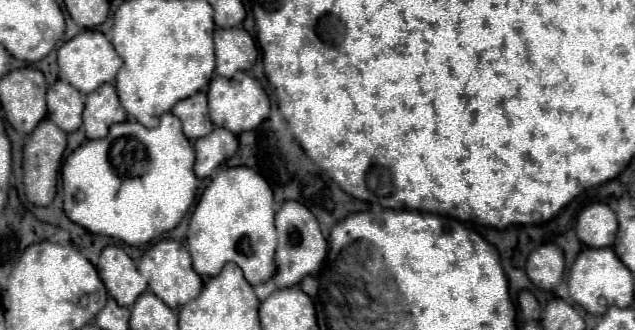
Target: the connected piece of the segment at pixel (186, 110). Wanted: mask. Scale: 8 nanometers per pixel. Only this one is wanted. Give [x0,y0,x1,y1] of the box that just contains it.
[171,91,213,139]

